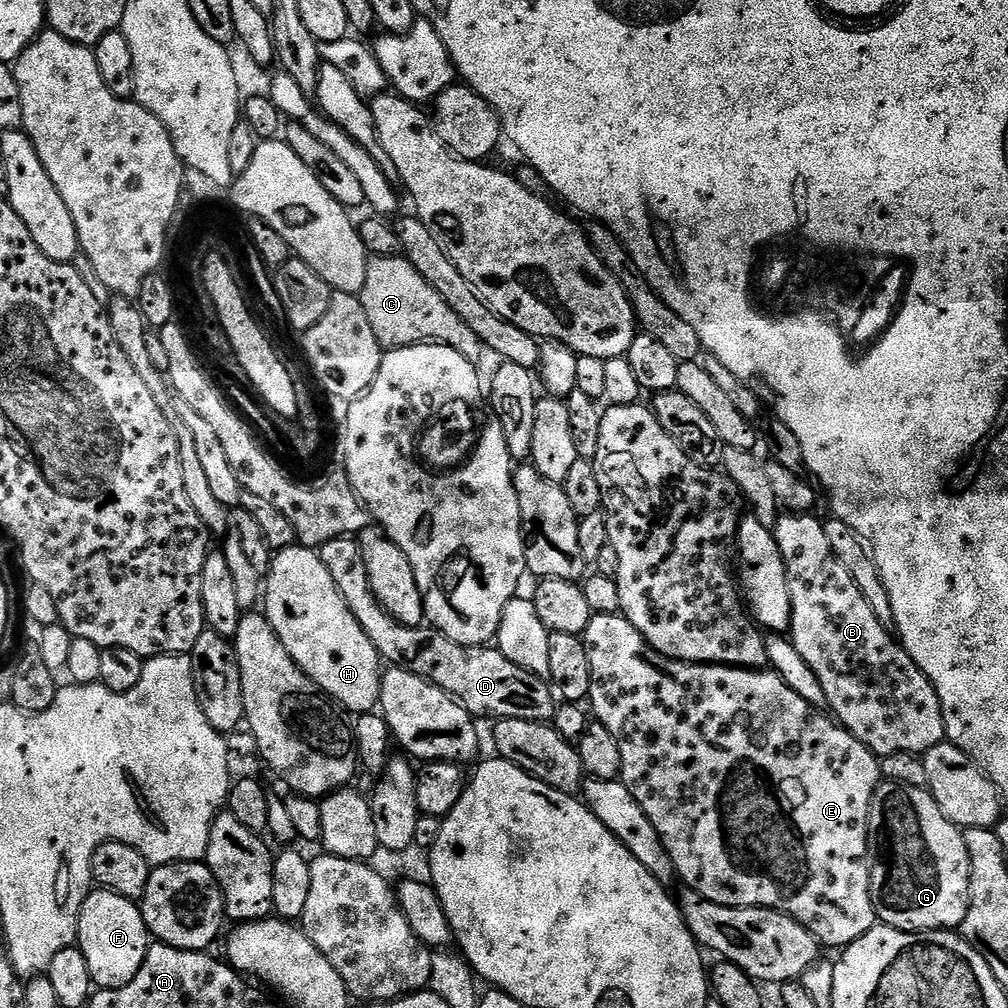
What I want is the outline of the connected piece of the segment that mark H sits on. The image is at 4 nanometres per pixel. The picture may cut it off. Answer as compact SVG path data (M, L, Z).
M303 546L279 549L273 555L272 567L266 573L266 579L268 585L264 588L262 611L268 617L270 626L274 626L292 661L318 685L325 696L335 700L349 713L373 711L380 703L382 657L370 638L366 638L362 626L358 626L354 614L350 614L350 606L346 606L342 594L338 594L338 586L334 586L330 570L326 570L326 566L320 561L319 551Z

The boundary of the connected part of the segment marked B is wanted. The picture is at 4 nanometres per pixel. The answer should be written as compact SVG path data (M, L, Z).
M784 514L777 520L774 529L790 586L791 642L810 670L817 675L818 682L822 682L831 715L877 758L899 752L926 753L946 740L938 694L899 639L882 626L870 602L855 585L854 578L835 557L826 538L824 523L816 514Z

